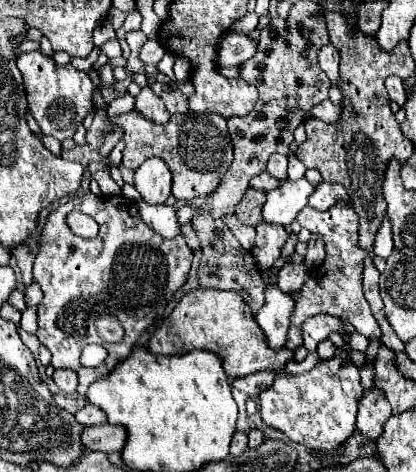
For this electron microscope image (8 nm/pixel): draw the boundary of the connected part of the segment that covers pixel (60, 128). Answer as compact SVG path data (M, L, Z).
M40 50L20 54L18 68L22 72L24 88L28 94L28 110L32 118L38 122L38 126L42 128L42 132L46 136L54 136L60 142L72 138L76 128L88 116L88 112L94 110L94 94L98 88L94 86L90 76L74 68L72 64L58 66L52 58L44 56Z

